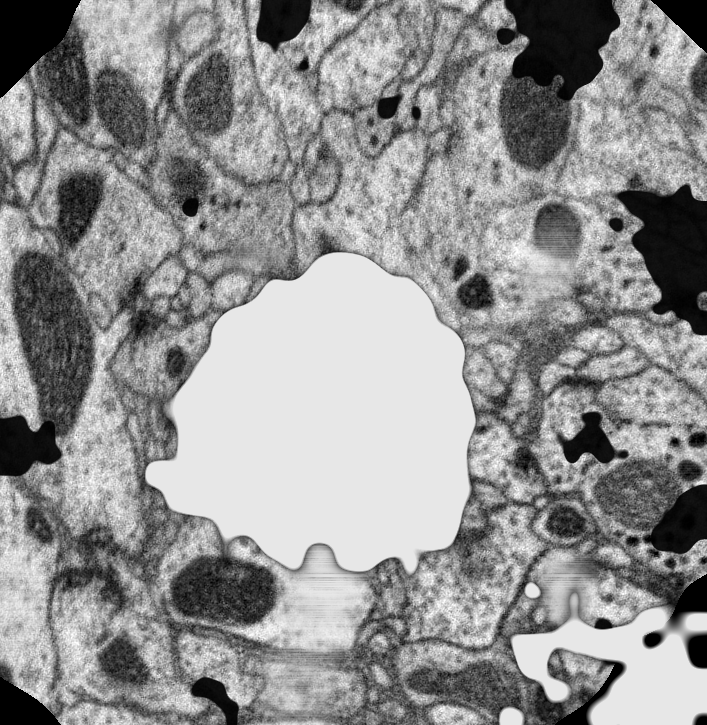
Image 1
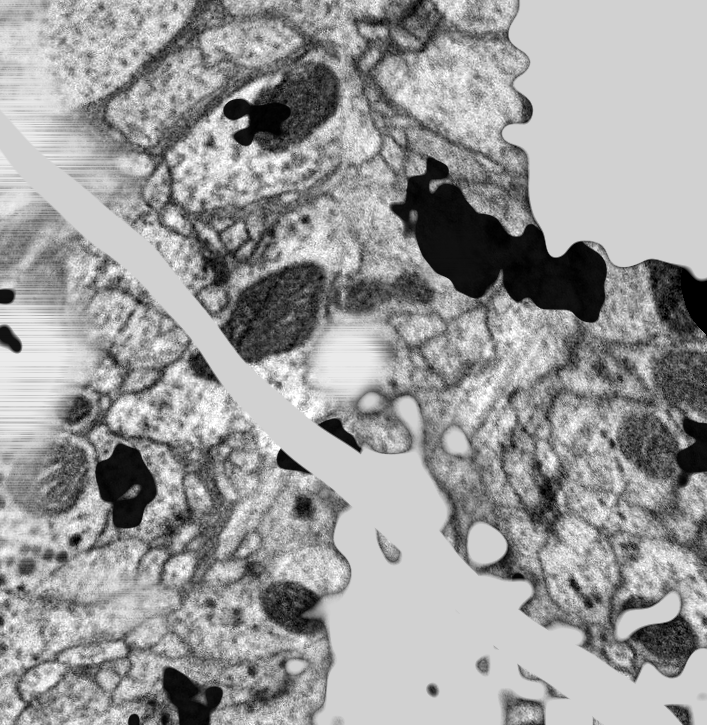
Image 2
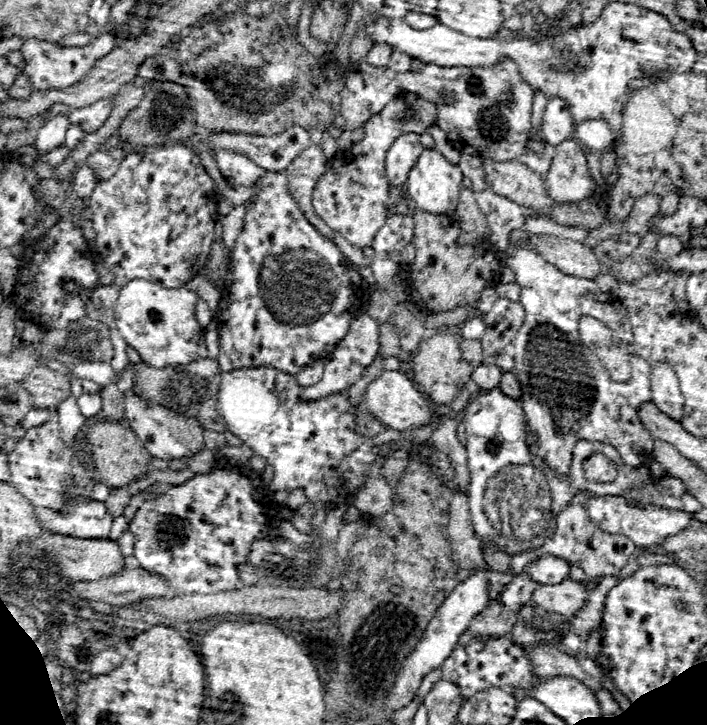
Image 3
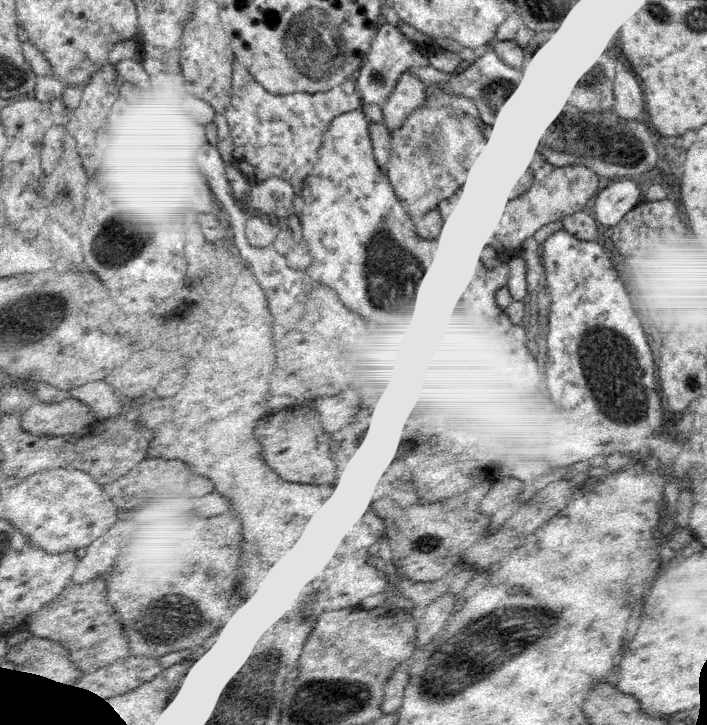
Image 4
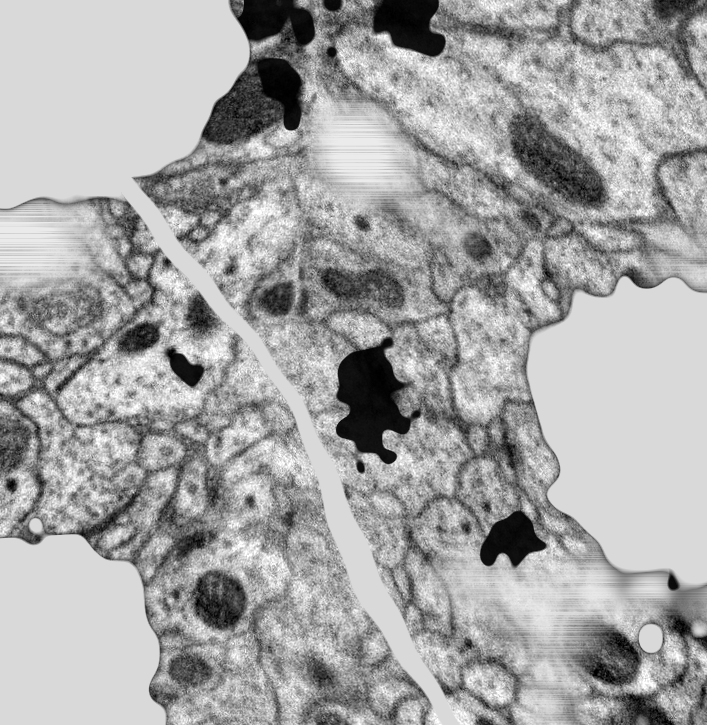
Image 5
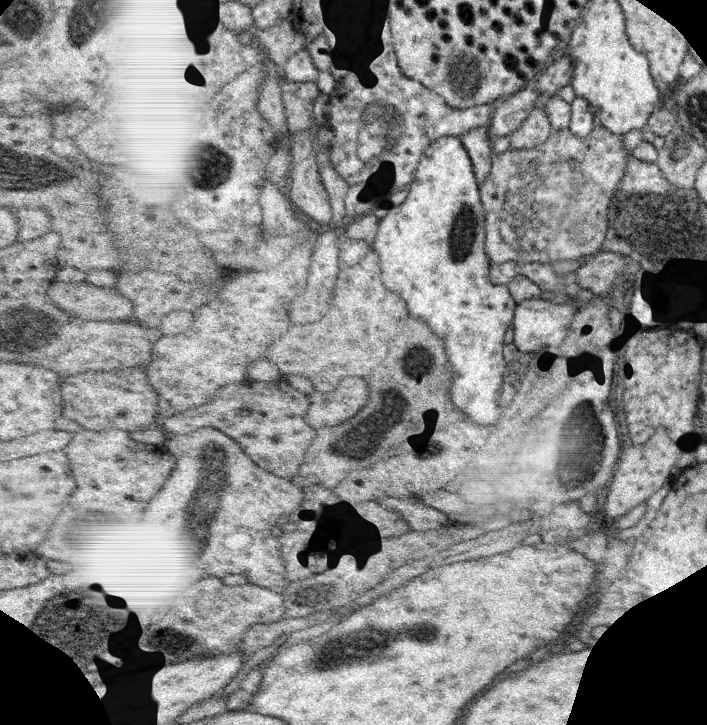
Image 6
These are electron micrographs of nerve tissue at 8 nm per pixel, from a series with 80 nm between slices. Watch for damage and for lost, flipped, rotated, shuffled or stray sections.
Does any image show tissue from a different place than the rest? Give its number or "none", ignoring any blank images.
3

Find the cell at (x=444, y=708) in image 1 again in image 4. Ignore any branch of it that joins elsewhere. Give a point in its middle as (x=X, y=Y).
(x=627, y=101)

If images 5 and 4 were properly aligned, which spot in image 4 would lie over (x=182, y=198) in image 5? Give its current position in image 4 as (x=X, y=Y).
(x=537, y=285)

